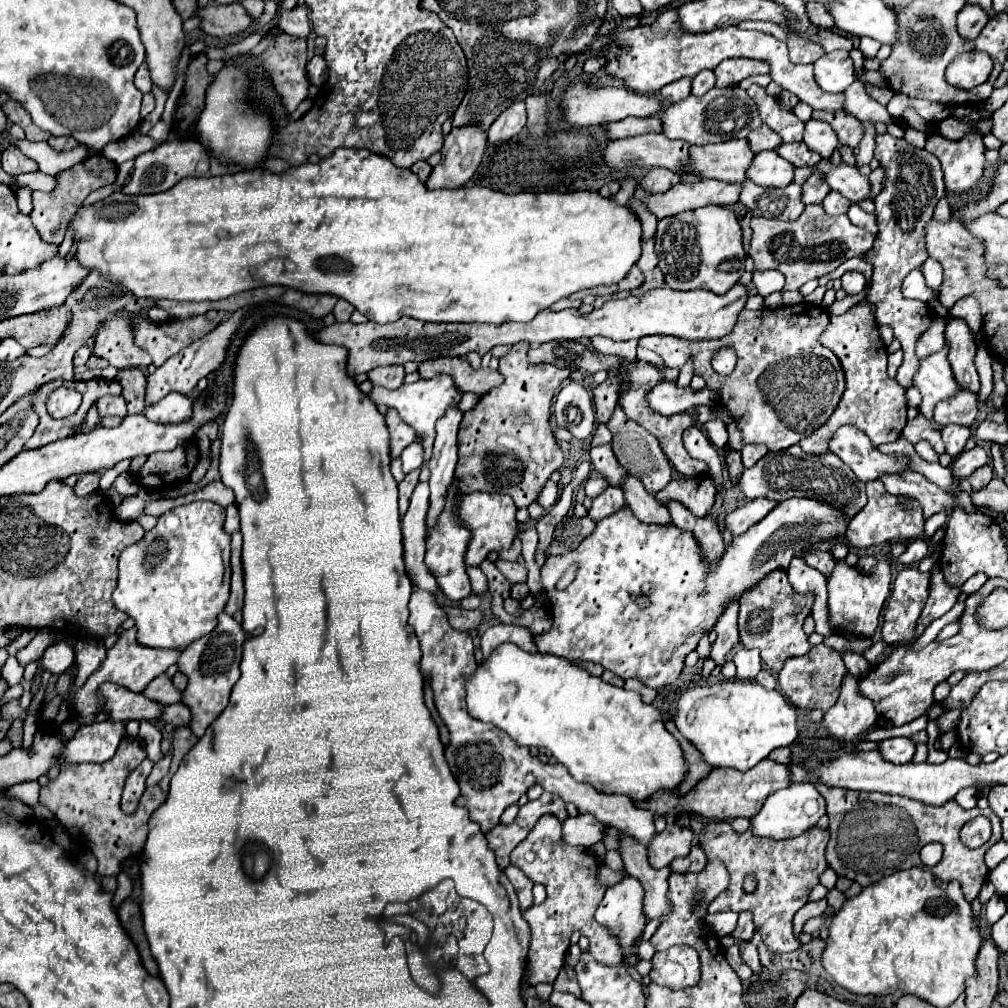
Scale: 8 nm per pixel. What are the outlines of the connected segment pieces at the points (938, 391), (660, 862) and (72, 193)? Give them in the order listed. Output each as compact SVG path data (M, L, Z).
M948 343L938 353L920 359L920 369L914 375L914 387L918 387L922 393L920 413L932 423L934 429L942 429L932 419L936 403L950 397L954 391L960 391L958 383L954 381L946 355L948 355Z
M666 825L662 833L656 833L654 839L648 843L648 861L654 869L668 867L672 859L686 857L692 847L692 829L680 825Z
M94 153L94 155L86 157L82 163L74 165L72 169L62 171L56 177L58 179L58 185L56 185L54 191L50 191L50 193L34 191L32 193L34 211L32 211L30 219L32 219L34 227L38 229L42 241L60 245L64 241L64 233L66 233L68 221L74 217L74 213L78 211L78 207L82 205L82 201L88 197L88 193L94 191L94 189L100 189L104 185L112 185L116 181L116 171L118 171L118 167L112 161L108 161L102 153Z

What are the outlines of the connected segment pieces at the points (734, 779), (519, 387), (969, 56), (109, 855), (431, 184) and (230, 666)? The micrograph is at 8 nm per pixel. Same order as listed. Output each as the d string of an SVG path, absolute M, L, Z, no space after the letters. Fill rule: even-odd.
M766 759L746 773L738 773L736 769L712 769L686 795L678 795L676 791L660 791L660 793L654 793L646 801L634 801L634 805L638 809L648 809L654 815L666 815L668 811L678 809L686 813L698 813L708 819L736 819L736 817L750 819L752 813L758 813L758 809L764 805L770 793L784 789L788 785L790 785L790 769L786 765Z
M516 343L508 355L500 357L500 373L504 377L502 385L484 393L478 405L464 413L458 433L458 465L456 465L456 481L460 493L474 491L494 491L506 493L514 499L516 507L528 507L538 497L538 489L542 489L544 481L562 467L564 455L552 435L550 429L550 405L552 397L560 389L560 383L570 377L568 369L554 367L550 363L534 365L528 361L528 343Z
M970 51L960 53L946 69L946 81L960 87L960 89L972 89L976 85L982 85L992 71L992 59L988 53L982 51Z
M124 737L118 751L110 761L104 763L66 763L60 769L56 779L50 779L40 791L40 803L48 807L60 823L70 831L72 837L80 837L94 857L98 859L98 873L118 875L120 865L128 857L138 857L144 849L146 835L148 835L148 821L152 813L166 801L166 795L160 787L146 789L142 805L134 815L124 815L120 809L120 795L128 775L146 759L146 751L140 739Z
M478 125L452 127L444 137L442 161L434 167L426 181L428 189L456 189L462 187L474 175L486 151L486 131Z
M222 613L222 617L218 619L218 629L214 629L214 633L208 633L206 637L194 641L192 645L188 645L178 661L180 671L188 677L188 687L186 687L186 697L184 697L184 705L190 707L192 711L192 723L190 729L194 731L194 735L202 737L206 733L206 729L214 723L214 719L226 709L228 699L230 699L230 691L234 687L234 683L240 677L240 659L242 659L242 645L246 641L246 631L242 629L242 625L238 621L234 621L232 615Z

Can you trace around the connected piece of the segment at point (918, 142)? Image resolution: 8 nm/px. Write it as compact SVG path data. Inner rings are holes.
M907 127L905 129L905 137L906 141L910 143L911 145L914 145L918 148L924 148L927 140L927 134L920 132L918 130L915 130L911 127Z

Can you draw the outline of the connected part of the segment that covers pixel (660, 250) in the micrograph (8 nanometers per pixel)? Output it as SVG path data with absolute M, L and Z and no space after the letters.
M706 205L704 209L684 211L660 219L656 231L656 255L668 287L696 285L674 289L708 289L718 295L730 291L740 281L746 259L742 247L742 229L738 225L736 213L730 207Z

